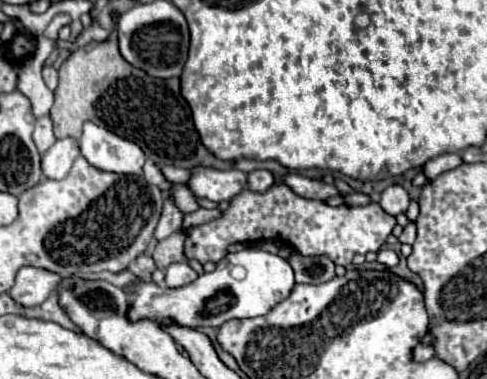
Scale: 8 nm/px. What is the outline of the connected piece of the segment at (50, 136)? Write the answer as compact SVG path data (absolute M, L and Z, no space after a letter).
M42 116L36 120L36 128L34 128L34 142L40 154L46 154L46 150L56 142L56 136L52 132L52 120L50 116Z

